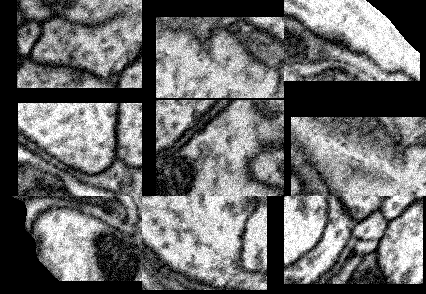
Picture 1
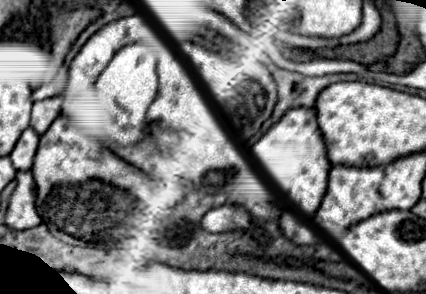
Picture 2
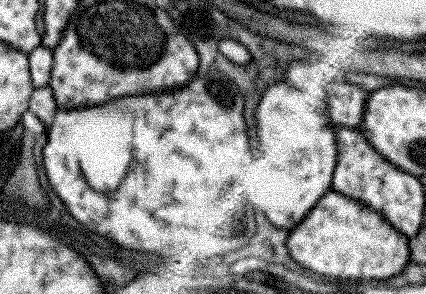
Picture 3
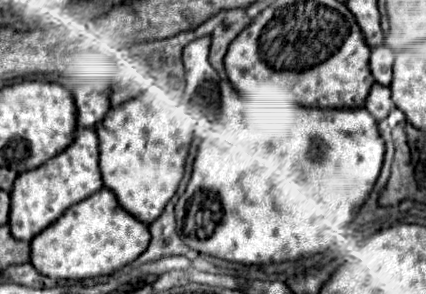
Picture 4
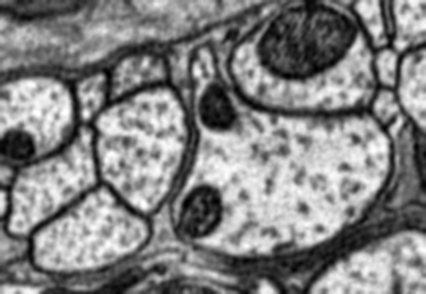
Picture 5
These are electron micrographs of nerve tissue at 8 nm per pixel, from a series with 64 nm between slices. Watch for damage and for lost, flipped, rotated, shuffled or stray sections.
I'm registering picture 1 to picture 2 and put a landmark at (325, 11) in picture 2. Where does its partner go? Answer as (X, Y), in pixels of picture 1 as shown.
(66, 231)

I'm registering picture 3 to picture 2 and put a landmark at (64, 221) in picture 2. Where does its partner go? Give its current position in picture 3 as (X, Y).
(100, 12)

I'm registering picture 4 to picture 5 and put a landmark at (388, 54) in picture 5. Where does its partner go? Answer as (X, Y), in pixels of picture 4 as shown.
(383, 50)

